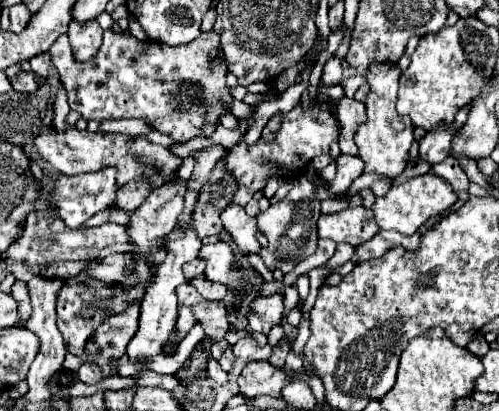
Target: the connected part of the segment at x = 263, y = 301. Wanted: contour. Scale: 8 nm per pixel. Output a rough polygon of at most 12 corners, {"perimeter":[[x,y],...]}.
{"perimeter":[[258,296],[250,304],[248,324],[268,334],[280,322],[282,296]]}

